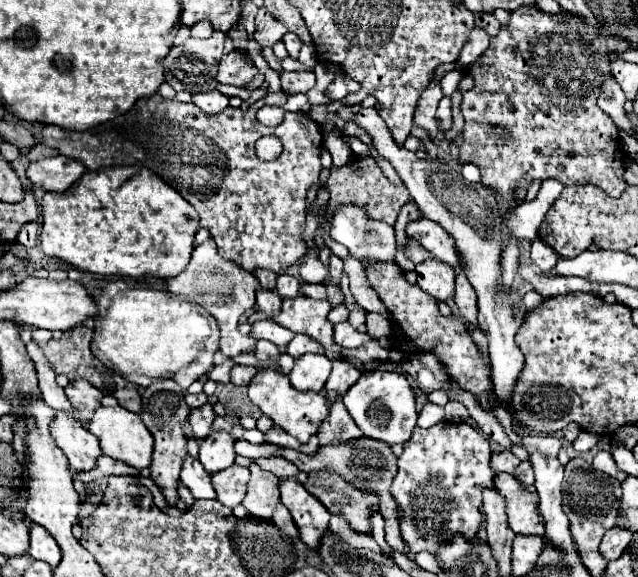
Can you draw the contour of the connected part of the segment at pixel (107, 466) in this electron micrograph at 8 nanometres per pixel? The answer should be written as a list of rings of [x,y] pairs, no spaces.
[[[102,455],[98,459],[98,467],[92,469],[92,471],[86,471],[86,473],[76,473],[84,483],[90,483],[90,481],[96,481],[100,477],[108,477],[108,475],[140,475],[138,469],[134,467],[126,467],[126,463],[118,463],[116,459],[110,459],[108,455]]]

